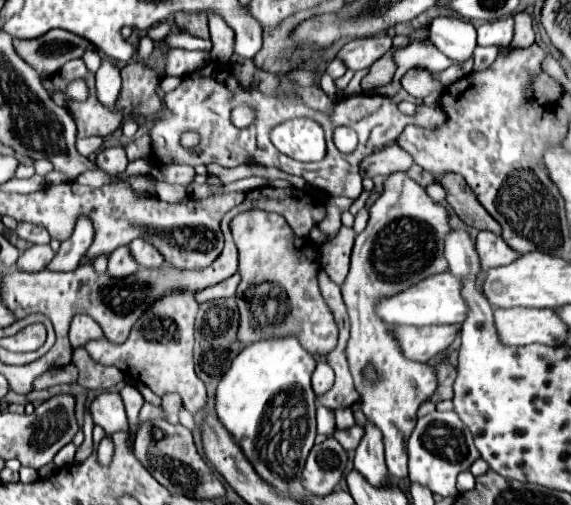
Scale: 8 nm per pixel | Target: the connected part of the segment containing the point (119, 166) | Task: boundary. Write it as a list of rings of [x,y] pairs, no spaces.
[[[120,146],[104,148],[104,150],[98,152],[98,156],[96,156],[96,164],[98,164],[98,168],[102,168],[102,170],[108,172],[108,174],[120,174],[120,172],[124,172],[126,166],[128,166],[126,152],[124,152],[124,148],[120,148]]]

